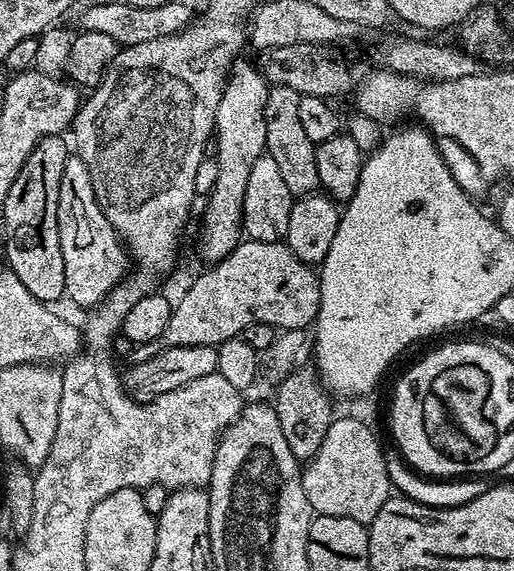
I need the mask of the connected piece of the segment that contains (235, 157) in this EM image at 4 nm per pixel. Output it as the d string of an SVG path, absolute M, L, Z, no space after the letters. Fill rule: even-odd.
M239 59L226 78L226 86L220 95L220 107L216 107L214 133L218 137L218 174L202 213L202 230L198 233L198 253L206 263L222 261L243 240L242 200L248 187L248 171L252 163L266 153L266 128L264 107L268 103L271 86L258 72L253 60Z

